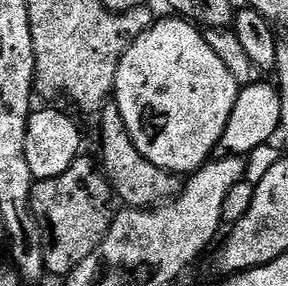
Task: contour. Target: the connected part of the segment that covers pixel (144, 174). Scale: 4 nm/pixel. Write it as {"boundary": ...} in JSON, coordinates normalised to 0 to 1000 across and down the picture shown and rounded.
{"boundary":[[[399,357],[361,367],[358,385],[340,395],[340,420],[347,420],[351,545],[344,556],[354,563],[354,598],[375,622],[375,647],[389,657],[399,696],[413,710],[420,699],[420,717],[448,727],[535,727],[549,713],[594,699],[601,685],[632,668],[639,629],[615,605],[563,594],[549,580],[535,580],[535,566],[521,566],[521,552],[493,552],[479,510],[465,510],[465,497],[451,483],[451,455],[438,455],[438,427],[424,427],[424,399]]]}

